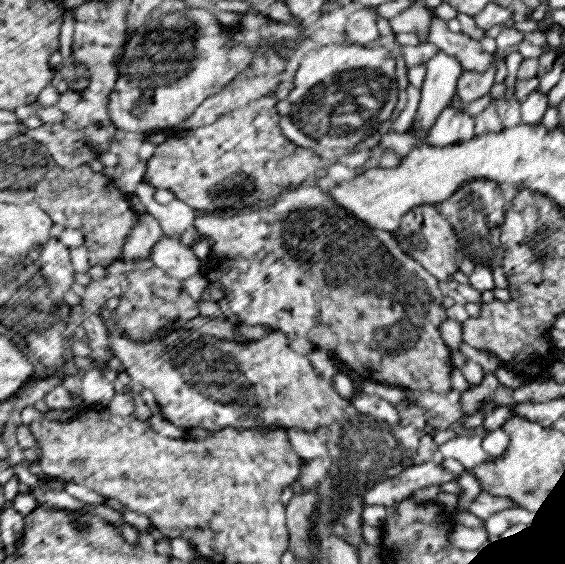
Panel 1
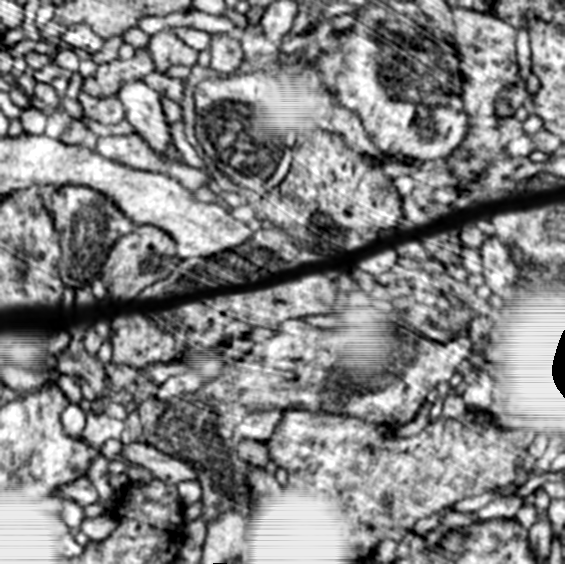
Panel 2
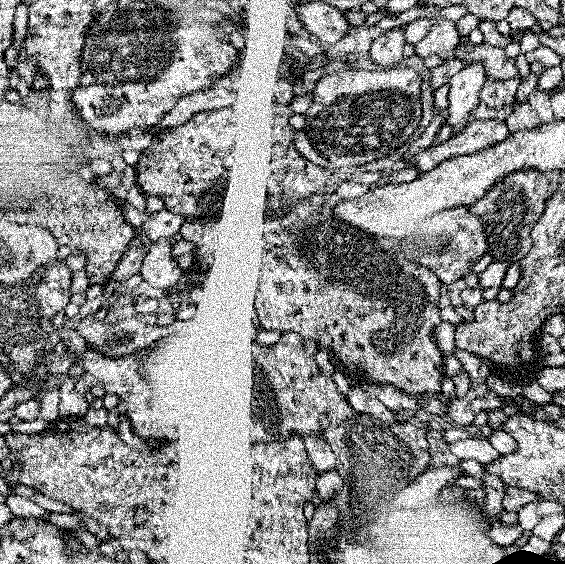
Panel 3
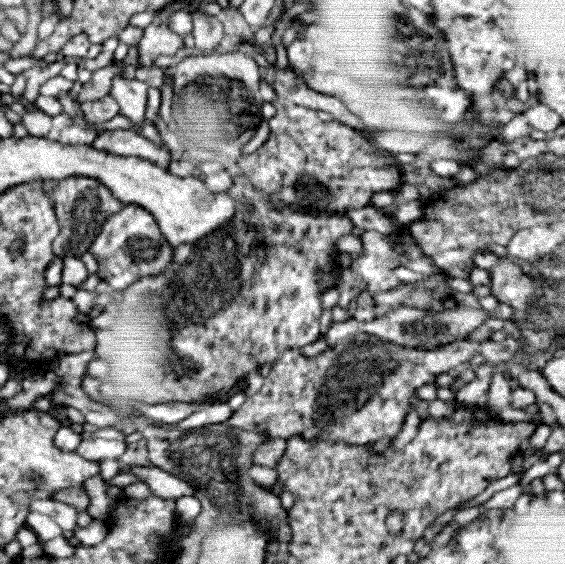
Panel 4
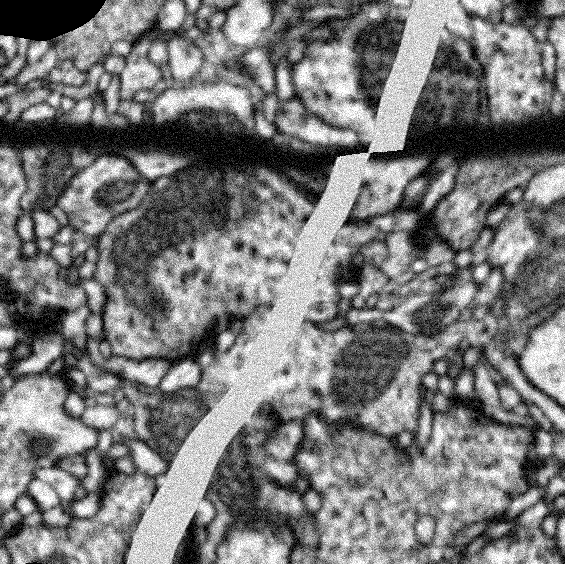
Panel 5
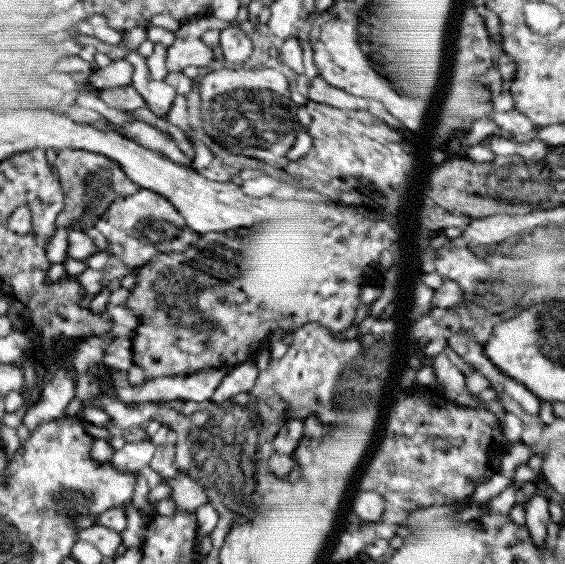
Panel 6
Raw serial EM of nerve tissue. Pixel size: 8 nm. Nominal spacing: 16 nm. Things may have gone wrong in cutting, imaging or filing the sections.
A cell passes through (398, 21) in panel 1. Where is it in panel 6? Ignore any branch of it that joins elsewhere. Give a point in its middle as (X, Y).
(190, 51)

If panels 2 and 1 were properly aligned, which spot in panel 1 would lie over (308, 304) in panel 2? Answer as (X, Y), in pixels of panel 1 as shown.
(259, 313)

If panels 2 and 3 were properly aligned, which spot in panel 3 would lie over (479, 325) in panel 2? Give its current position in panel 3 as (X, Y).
(76, 341)

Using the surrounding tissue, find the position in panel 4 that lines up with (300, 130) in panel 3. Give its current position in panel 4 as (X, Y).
(266, 118)

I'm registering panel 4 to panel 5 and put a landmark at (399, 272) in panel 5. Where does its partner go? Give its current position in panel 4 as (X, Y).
(380, 276)

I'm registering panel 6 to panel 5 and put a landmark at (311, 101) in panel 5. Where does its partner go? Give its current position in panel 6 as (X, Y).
(330, 75)

